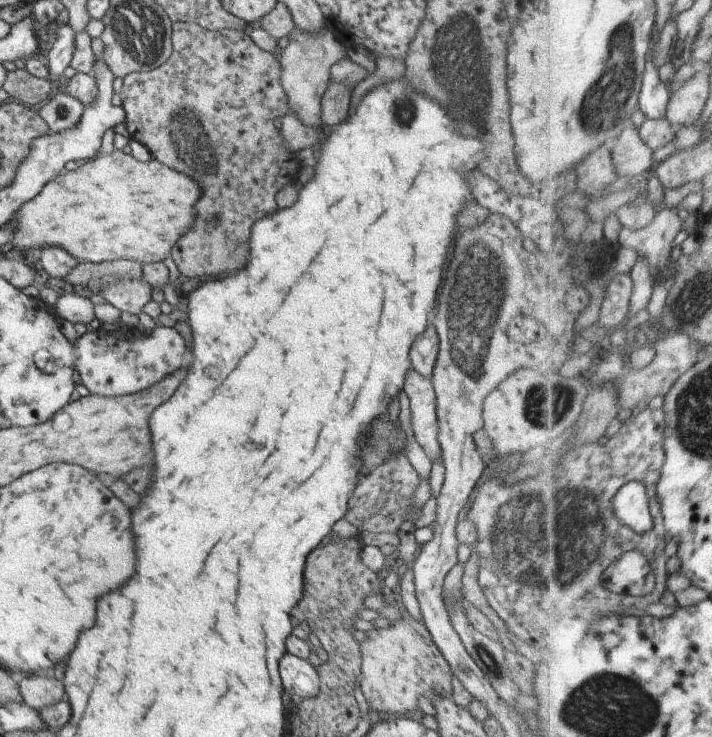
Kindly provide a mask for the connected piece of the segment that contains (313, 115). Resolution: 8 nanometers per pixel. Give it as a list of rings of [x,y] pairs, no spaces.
[[[328,25],[315,33],[295,28],[288,38],[288,46],[282,50],[279,64],[281,65],[280,82],[287,97],[289,110],[304,126],[319,129],[323,124],[322,98],[330,84],[331,69],[347,57],[347,48]]]

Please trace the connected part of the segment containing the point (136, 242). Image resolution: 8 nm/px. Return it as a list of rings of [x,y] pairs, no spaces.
[[[115,149],[111,154],[99,154],[72,172],[65,170],[56,179],[49,181],[35,198],[24,202],[10,218],[12,221],[17,219],[17,225],[11,239],[12,246],[26,256],[28,256],[27,251],[32,250],[32,248],[42,250],[47,247],[61,247],[74,259],[77,259],[78,262],[92,264],[116,260],[134,260],[143,265],[147,263],[161,263],[161,261],[169,257],[178,238],[182,237],[191,228],[195,218],[193,207],[197,205],[197,201],[200,198],[201,187],[191,177],[178,173],[176,170],[171,170],[168,166],[161,164],[153,158],[149,162],[139,162],[131,154],[125,154],[122,150]]]

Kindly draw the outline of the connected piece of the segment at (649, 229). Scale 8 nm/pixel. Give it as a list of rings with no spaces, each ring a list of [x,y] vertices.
[[[664,208],[644,230],[633,231],[623,226],[619,232],[619,241],[622,246],[633,248],[640,256],[649,258],[653,278],[664,280],[666,277],[667,287],[670,287],[678,275],[678,261],[674,260],[672,252],[674,240],[682,228],[684,220],[678,216],[678,212]]]

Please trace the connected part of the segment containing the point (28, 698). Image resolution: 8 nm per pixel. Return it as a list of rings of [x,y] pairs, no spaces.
[[[44,674],[28,675],[18,680],[20,695],[23,702],[36,710],[56,704],[64,696],[62,682],[56,680],[54,676],[44,676]]]

